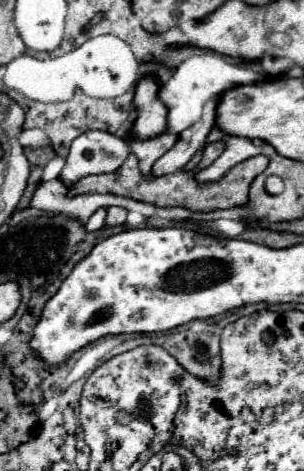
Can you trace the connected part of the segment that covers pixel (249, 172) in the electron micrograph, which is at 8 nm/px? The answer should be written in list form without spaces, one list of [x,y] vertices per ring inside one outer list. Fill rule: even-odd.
[[[129,154],[127,162],[115,172],[115,174],[93,174],[93,176],[83,176],[79,182],[75,182],[67,196],[77,196],[77,194],[119,194],[119,196],[127,196],[139,202],[147,202],[147,204],[155,204],[161,208],[169,208],[169,206],[181,206],[187,208],[191,212],[213,212],[213,210],[221,210],[221,208],[235,208],[235,206],[243,206],[249,202],[249,186],[251,182],[265,170],[267,166],[267,158],[265,156],[255,156],[249,160],[239,162],[237,166],[233,166],[221,180],[217,182],[197,182],[195,180],[195,170],[187,172],[187,170],[177,170],[173,174],[165,174],[159,176],[155,180],[145,180],[139,172],[137,166],[137,158],[135,154]]]

